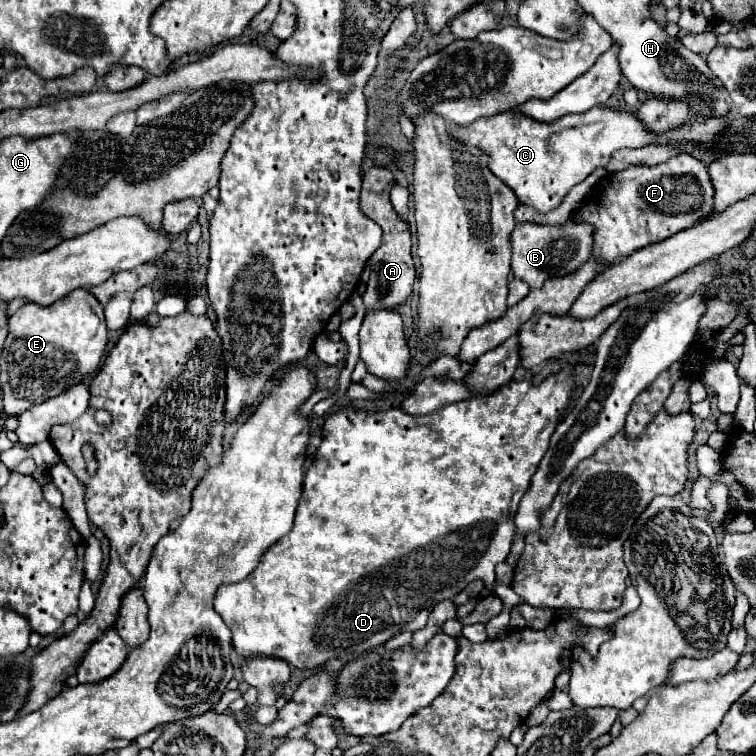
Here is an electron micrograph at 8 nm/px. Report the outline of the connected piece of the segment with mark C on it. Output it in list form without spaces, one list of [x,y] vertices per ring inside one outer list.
[[[592,108],[584,114],[570,114],[552,124],[536,122],[522,114],[496,114],[494,118],[480,118],[466,128],[450,126],[448,130],[454,134],[458,142],[472,144],[490,154],[490,170],[508,184],[518,200],[526,206],[534,206],[534,210],[546,214],[560,206],[566,194],[580,184],[588,174],[592,174],[598,166],[606,166],[610,162],[612,152],[622,148],[642,148],[646,144],[674,144],[674,142],[710,142],[718,130],[722,130],[732,118],[736,118],[736,110],[728,114],[728,118],[712,118],[712,120],[696,120],[688,118],[688,124],[672,130],[670,134],[654,136],[636,120],[634,114],[616,112],[608,108]]]

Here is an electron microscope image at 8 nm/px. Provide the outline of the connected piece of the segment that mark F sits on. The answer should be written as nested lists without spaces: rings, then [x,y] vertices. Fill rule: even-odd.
[[[680,154],[658,166],[628,166],[622,172],[608,174],[586,194],[584,204],[574,212],[574,220],[594,226],[592,258],[610,266],[634,250],[694,226],[712,212],[712,194],[706,166],[688,154]]]

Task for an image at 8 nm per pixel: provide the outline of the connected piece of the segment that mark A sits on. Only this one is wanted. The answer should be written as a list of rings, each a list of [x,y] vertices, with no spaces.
[[[368,166],[364,170],[362,176],[362,194],[360,194],[360,208],[362,212],[372,218],[380,228],[382,228],[382,246],[368,258],[368,266],[370,266],[370,280],[366,284],[366,292],[364,296],[364,304],[366,310],[380,310],[380,308],[394,308],[396,304],[402,304],[412,288],[414,288],[414,280],[416,280],[416,268],[414,268],[414,260],[412,260],[412,234],[408,228],[408,222],[404,222],[390,198],[386,198],[392,190],[392,186],[396,186],[394,174],[390,168],[386,166]]]

